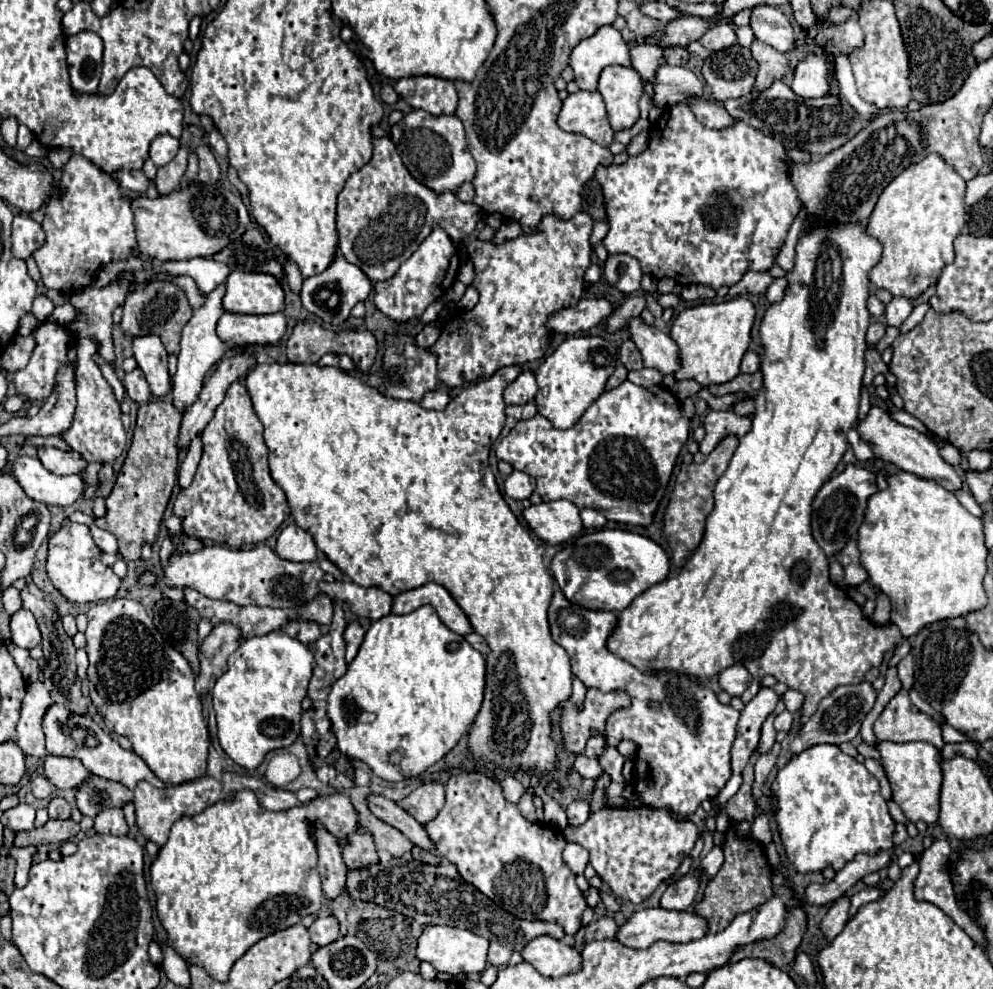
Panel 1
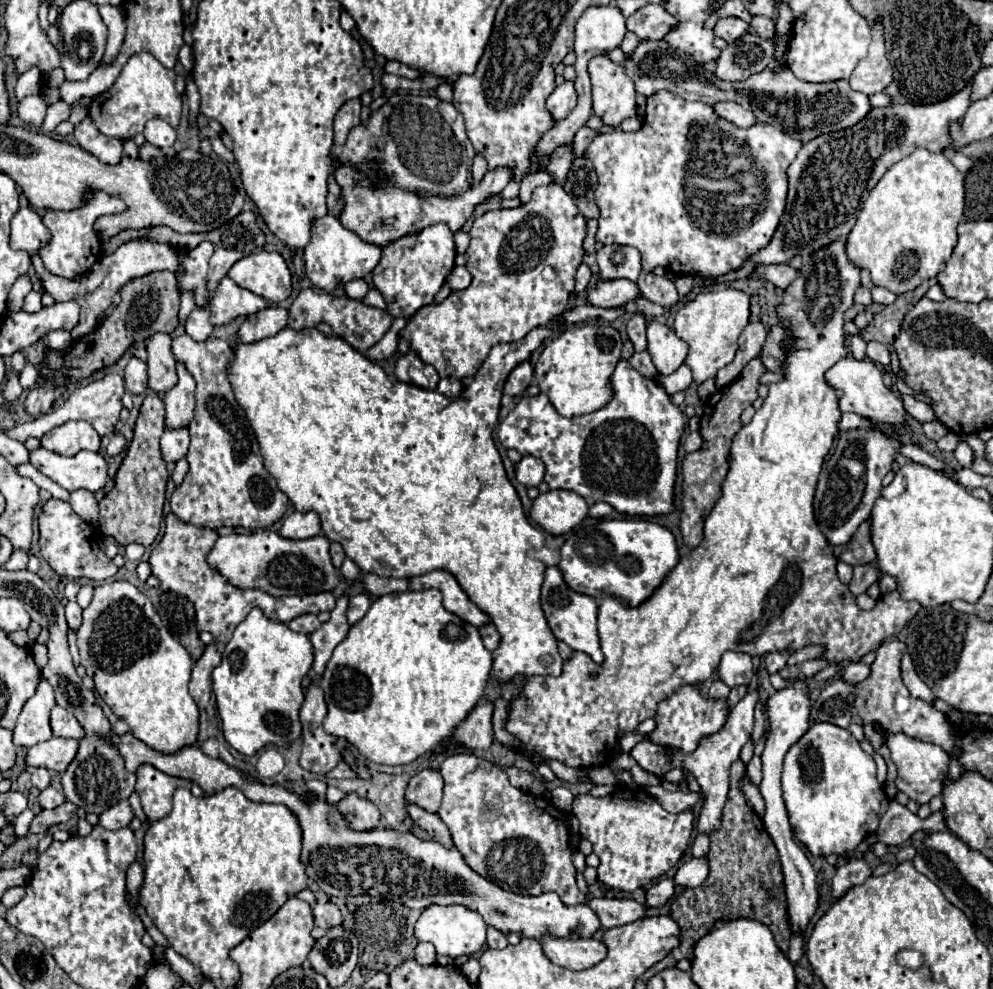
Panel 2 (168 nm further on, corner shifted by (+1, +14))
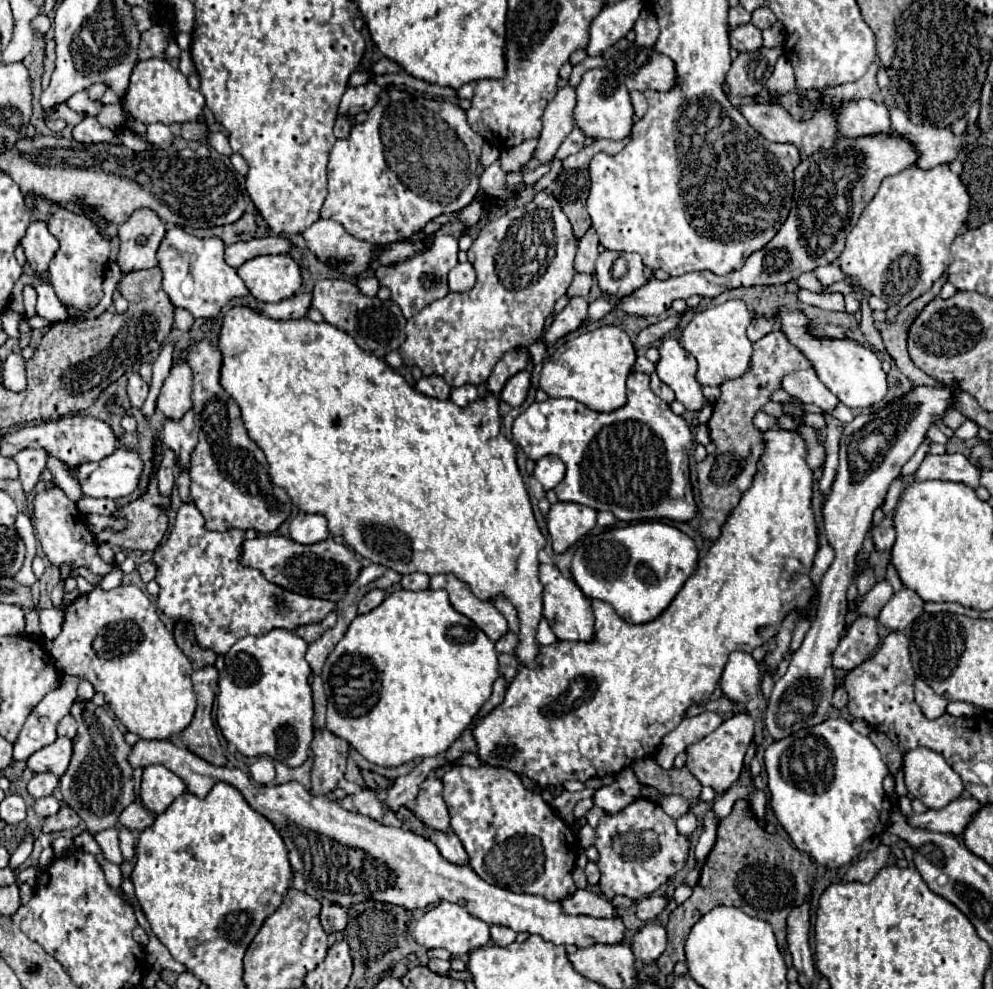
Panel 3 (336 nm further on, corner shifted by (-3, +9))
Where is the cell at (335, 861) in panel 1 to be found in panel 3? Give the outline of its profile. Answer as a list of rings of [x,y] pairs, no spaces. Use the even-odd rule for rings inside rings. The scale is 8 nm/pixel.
[[[162,765],[144,767],[140,799],[148,811],[156,815],[164,813],[174,803],[174,799],[180,797],[184,791],[186,791],[184,781],[166,767]]]

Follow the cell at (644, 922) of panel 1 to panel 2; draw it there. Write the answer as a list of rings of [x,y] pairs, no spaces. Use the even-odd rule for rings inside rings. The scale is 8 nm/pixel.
[[[592,898],[586,902],[600,918],[604,928],[614,928],[622,924],[630,924],[638,918],[644,918],[646,906],[638,904],[636,900],[624,900],[624,898]]]

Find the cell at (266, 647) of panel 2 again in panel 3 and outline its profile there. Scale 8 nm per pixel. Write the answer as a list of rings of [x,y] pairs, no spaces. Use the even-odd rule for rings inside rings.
[[[272,629],[266,635],[252,637],[246,635],[232,645],[226,653],[226,667],[220,673],[220,693],[218,693],[218,711],[216,723],[228,743],[234,743],[236,749],[246,757],[256,755],[270,755],[290,767],[298,767],[308,759],[308,749],[312,741],[312,689],[308,685],[310,665],[306,661],[308,643],[292,631],[286,629]]]

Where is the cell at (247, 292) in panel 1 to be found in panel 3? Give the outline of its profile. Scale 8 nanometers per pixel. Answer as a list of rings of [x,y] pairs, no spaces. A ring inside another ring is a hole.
[[[290,255],[254,257],[246,261],[238,273],[258,303],[284,301],[292,297],[302,283],[300,269]]]

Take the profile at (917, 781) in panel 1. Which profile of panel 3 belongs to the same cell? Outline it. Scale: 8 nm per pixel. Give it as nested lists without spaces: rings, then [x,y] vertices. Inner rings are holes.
[[[916,747],[908,753],[904,753],[902,769],[904,769],[906,789],[930,809],[946,807],[950,801],[958,799],[962,789],[964,789],[960,775],[948,765],[948,761],[944,761],[944,757],[940,757],[940,753],[936,753],[932,749],[926,749],[926,747]]]

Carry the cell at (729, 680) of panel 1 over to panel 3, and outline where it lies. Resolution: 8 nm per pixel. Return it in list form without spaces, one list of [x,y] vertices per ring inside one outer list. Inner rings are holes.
[[[734,651],[730,653],[730,659],[724,667],[720,687],[722,693],[736,703],[746,703],[760,691],[760,669],[758,663],[752,659],[750,653]]]

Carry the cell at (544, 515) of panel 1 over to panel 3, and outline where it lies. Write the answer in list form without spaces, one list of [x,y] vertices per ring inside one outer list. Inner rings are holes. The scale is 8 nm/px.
[[[554,503],[546,517],[554,553],[566,551],[596,525],[596,511],[578,503]]]

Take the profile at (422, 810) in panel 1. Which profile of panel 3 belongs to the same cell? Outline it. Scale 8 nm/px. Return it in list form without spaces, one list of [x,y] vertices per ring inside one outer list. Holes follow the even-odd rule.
[[[428,777],[420,785],[414,815],[418,819],[422,819],[424,825],[428,825],[432,829],[448,831],[450,817],[446,817],[446,813],[448,813],[448,807],[442,797],[442,781],[438,777]]]

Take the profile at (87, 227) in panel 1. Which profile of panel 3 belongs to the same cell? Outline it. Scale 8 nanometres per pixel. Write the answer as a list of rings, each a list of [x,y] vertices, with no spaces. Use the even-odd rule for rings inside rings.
[[[58,209],[48,219],[48,229],[60,241],[60,249],[56,251],[48,269],[50,283],[54,285],[58,299],[66,307],[76,307],[84,311],[92,309],[94,305],[98,305],[98,301],[104,295],[102,281],[108,263],[108,253],[110,253],[108,241],[100,235],[92,219],[88,219],[84,213],[74,213],[70,209]]]

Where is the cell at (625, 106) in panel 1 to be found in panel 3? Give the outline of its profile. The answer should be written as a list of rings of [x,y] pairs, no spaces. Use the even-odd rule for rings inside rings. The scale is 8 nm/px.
[[[608,69],[586,71],[582,83],[576,87],[576,93],[578,93],[578,105],[574,109],[574,119],[586,137],[624,139],[630,133],[634,117],[630,93],[614,73],[608,73]]]

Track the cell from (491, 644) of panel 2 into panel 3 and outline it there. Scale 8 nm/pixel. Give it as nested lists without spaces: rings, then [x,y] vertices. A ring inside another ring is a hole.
[[[508,631],[504,637],[500,637],[500,641],[496,641],[496,651],[498,653],[514,653],[516,645],[518,645],[518,635]]]

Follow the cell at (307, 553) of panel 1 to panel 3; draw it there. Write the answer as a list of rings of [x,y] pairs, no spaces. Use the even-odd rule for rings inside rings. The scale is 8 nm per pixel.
[[[300,513],[290,523],[290,537],[302,545],[310,545],[310,543],[318,543],[318,541],[328,539],[330,533],[326,527],[326,519],[322,515]]]

